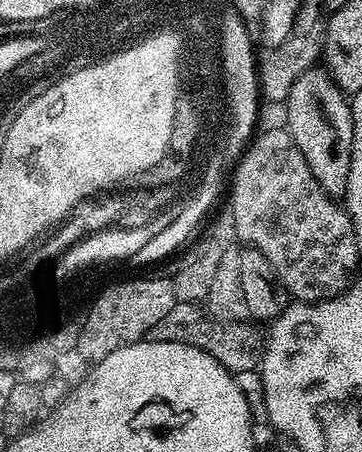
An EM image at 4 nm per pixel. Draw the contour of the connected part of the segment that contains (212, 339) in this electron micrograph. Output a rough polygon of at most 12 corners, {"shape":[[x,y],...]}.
{"shape":[[176,302],[148,332],[189,343],[228,371],[257,370],[263,340],[247,324],[225,326],[200,303]]}

